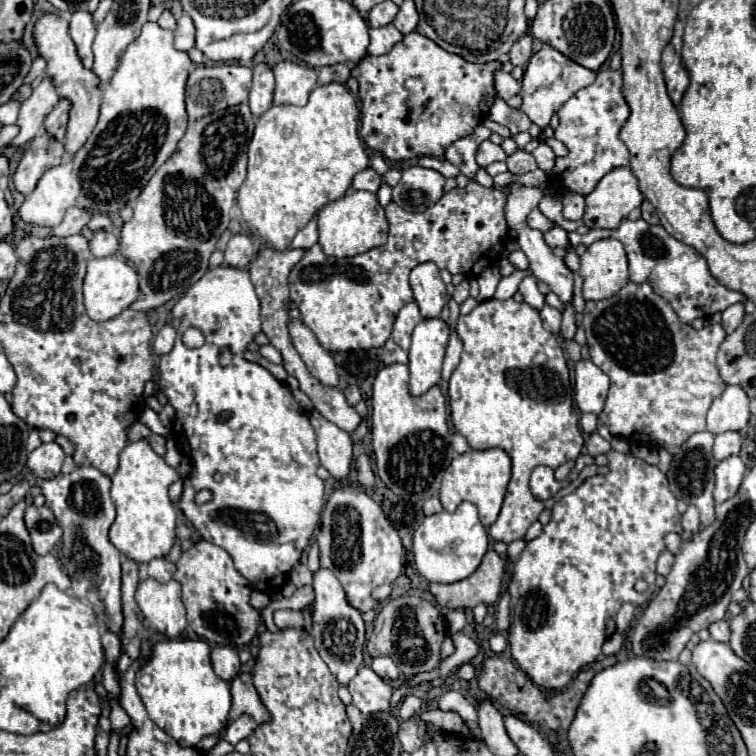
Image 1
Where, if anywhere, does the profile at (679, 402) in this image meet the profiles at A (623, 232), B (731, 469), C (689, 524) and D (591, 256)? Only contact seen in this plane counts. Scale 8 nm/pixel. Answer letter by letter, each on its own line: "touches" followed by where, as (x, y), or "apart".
A: touches (663, 298)
B: apart
C: apart
D: touches (611, 295)

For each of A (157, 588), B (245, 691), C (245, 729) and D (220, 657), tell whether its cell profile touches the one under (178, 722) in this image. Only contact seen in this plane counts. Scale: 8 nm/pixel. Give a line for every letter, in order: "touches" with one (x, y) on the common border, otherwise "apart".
A: touches (173, 638)
B: touches (230, 702)
C: touches (224, 728)
D: touches (214, 670)

